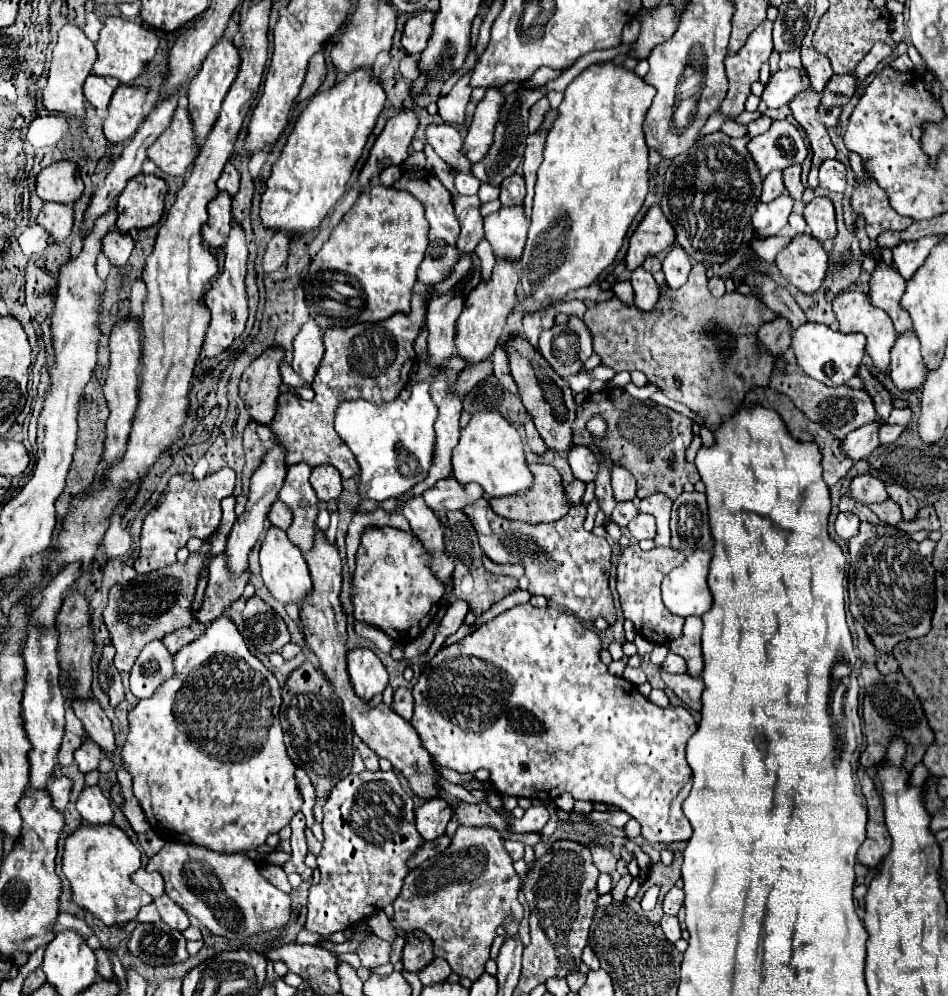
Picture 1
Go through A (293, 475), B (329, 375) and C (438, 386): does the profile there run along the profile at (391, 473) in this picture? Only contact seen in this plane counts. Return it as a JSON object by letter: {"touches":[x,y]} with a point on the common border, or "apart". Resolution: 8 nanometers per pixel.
{"A":"apart","B":{"touches":[340,436]},"C":{"touches":[434,441]}}

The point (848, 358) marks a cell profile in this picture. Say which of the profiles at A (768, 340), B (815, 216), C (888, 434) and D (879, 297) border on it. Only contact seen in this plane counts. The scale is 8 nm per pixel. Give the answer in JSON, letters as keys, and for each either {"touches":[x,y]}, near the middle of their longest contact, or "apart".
{"A":{"touches":[791,337]},"B":"apart","C":"apart","D":"apart"}

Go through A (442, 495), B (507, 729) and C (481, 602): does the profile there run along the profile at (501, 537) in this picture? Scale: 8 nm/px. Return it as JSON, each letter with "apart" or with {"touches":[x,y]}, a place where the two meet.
{"A":{"touches":[474,502]},"B":{"touches":[570,613]},"C":{"touches":[474,530]}}

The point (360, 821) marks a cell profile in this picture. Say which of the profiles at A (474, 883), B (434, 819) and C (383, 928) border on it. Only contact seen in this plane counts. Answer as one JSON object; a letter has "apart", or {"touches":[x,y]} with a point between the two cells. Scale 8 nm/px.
{"A":{"touches":[402,886]},"B":{"touches":[416,826]},"C":{"touches":[372,914]}}

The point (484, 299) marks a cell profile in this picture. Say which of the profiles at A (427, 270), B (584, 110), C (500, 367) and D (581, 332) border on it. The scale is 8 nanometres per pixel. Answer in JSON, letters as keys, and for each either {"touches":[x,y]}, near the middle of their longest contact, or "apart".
{"A":"apart","B":{"touches":[519,279]},"C":{"touches":[495,348]},"D":"apart"}

